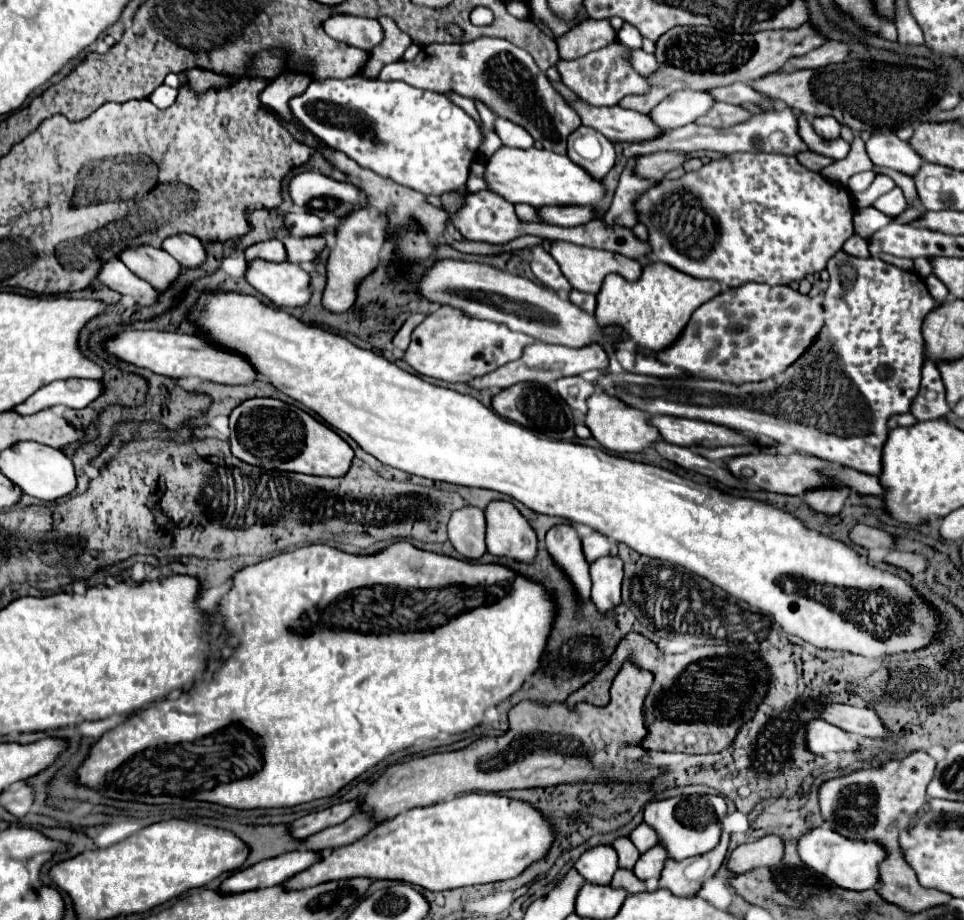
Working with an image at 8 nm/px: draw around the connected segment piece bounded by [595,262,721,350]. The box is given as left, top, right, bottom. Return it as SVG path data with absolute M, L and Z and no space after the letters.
M649 262L643 266L639 280L629 282L619 274L609 274L597 292L595 316L599 324L621 324L641 348L663 350L669 346L689 322L689 316L709 298L721 292L719 282L693 278L669 264Z

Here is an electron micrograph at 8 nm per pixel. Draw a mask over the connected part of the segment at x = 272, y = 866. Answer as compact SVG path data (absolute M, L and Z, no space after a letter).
M317 850L285 852L281 856L257 862L255 866L235 872L231 878L227 878L221 884L221 892L247 892L247 890L283 884L285 880L307 870L321 858L323 858L321 852L317 852Z

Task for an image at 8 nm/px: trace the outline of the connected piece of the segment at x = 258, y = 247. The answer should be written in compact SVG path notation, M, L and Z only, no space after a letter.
M267 240L267 242L257 242L245 250L245 260L267 260L267 262L283 262L287 260L285 248L281 240Z

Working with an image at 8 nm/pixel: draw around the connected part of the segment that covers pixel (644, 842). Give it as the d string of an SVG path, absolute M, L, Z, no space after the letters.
M639 824L633 832L631 832L631 842L635 844L635 848L641 852L641 854L645 854L649 848L653 848L653 846L657 846L657 836L655 836L655 832L653 832L653 828L647 828L647 824Z

